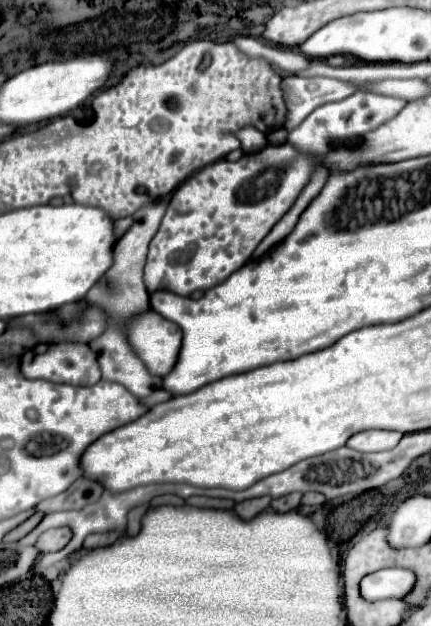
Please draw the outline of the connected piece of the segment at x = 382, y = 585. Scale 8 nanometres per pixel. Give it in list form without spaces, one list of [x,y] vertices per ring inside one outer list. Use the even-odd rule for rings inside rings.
[[[381,569],[365,575],[359,587],[361,587],[363,599],[375,601],[375,599],[389,599],[389,597],[399,599],[411,591],[413,583],[415,583],[415,575],[411,571]]]

